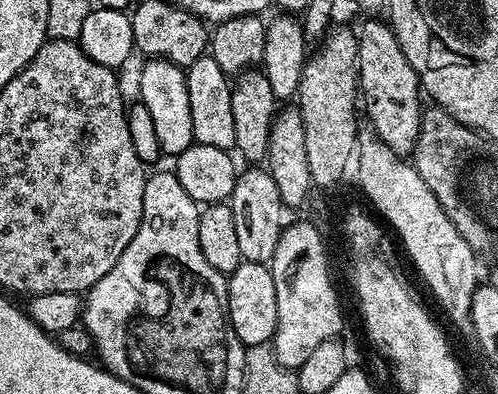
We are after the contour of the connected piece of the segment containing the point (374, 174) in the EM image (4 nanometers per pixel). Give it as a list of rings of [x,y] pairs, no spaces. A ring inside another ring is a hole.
[[[369,126],[363,127],[358,133],[356,168],[357,164],[358,184],[363,194],[370,199],[369,207],[398,231],[415,270],[434,291],[449,320],[456,327],[469,331],[473,327],[470,314],[472,298],[480,287],[480,260],[472,246],[460,238],[460,230],[456,230],[450,215],[440,206],[436,194],[432,194],[418,171],[403,157],[397,156]]]

